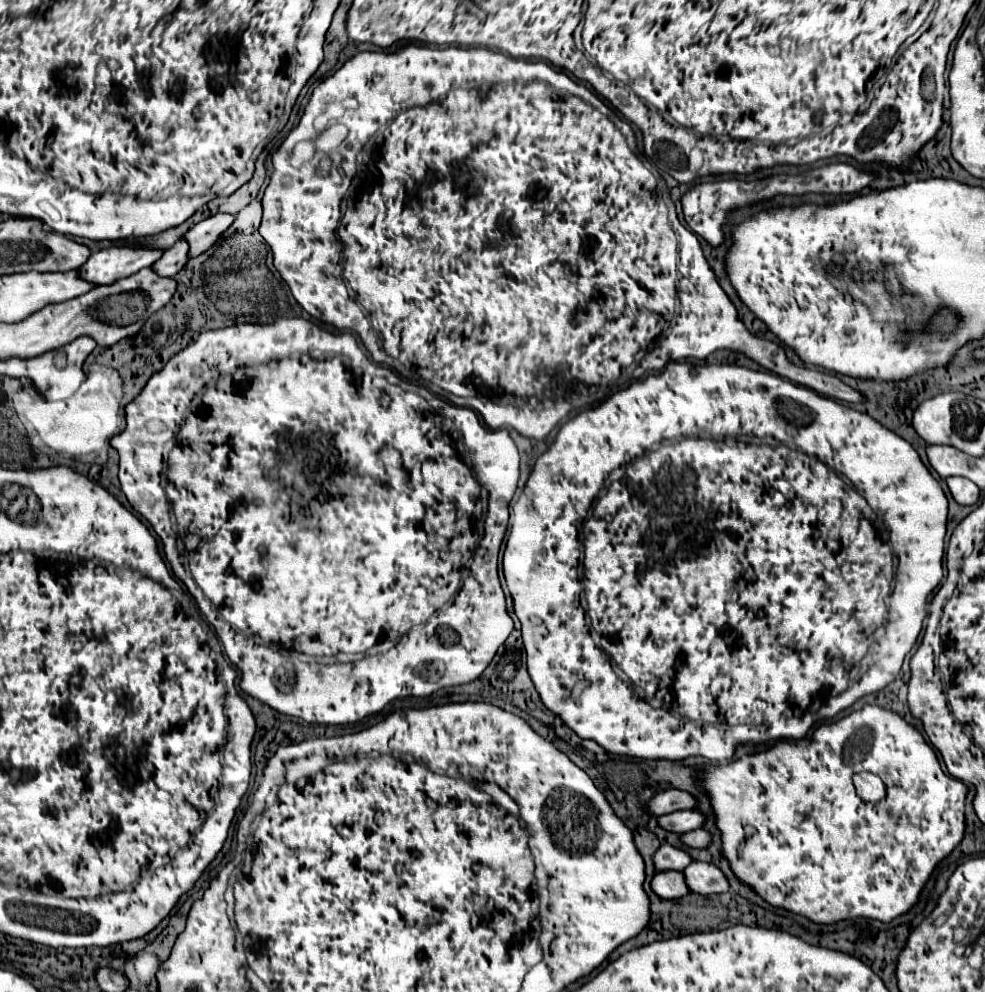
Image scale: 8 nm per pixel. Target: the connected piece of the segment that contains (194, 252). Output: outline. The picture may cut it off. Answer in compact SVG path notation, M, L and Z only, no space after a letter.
M217 213L217 215L211 215L207 219L203 219L201 223L193 225L185 235L183 239L189 243L189 257L197 257L201 253L205 253L219 237L225 229L229 229L229 225L233 223L233 215L227 215L227 213Z

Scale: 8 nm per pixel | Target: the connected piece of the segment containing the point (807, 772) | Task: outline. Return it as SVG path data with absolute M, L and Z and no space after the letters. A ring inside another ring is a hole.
M865 705L861 711L853 711L839 721L819 725L811 735L811 741L809 739L793 741L793 743L777 741L767 751L745 755L727 765L701 765L695 769L695 779L697 779L697 789L709 797L709 803L715 815L715 827L721 835L721 855L723 859L729 861L729 867L735 873L735 877L743 885L751 887L769 905L787 909L795 915L803 915L817 925L833 925L833 923L853 919L853 917L865 917L865 919L875 919L881 923L891 923L893 919L909 913L917 905L919 893L923 891L937 863L943 861L947 855L951 855L951 851L965 837L965 799L967 799L969 787L961 783L959 779L953 779L943 773L933 747L927 745L927 741L923 739L923 735L917 731L915 725L907 723L895 711L883 709L879 705ZM857 771L875 773L885 783L885 789L887 789L885 799L877 803L865 803L855 793L855 787L851 781L851 775Z

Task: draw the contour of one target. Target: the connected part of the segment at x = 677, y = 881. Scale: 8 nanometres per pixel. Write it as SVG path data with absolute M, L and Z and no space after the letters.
M661 871L655 873L655 877L651 879L651 889L657 897L661 899L679 899L683 895L689 893L685 881L683 881L683 873L679 871Z

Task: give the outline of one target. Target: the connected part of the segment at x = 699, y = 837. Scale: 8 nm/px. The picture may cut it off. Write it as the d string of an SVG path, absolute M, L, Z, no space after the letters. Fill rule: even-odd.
M695 829L695 831L687 831L679 837L685 845L689 847L707 847L711 843L711 835L703 829Z

